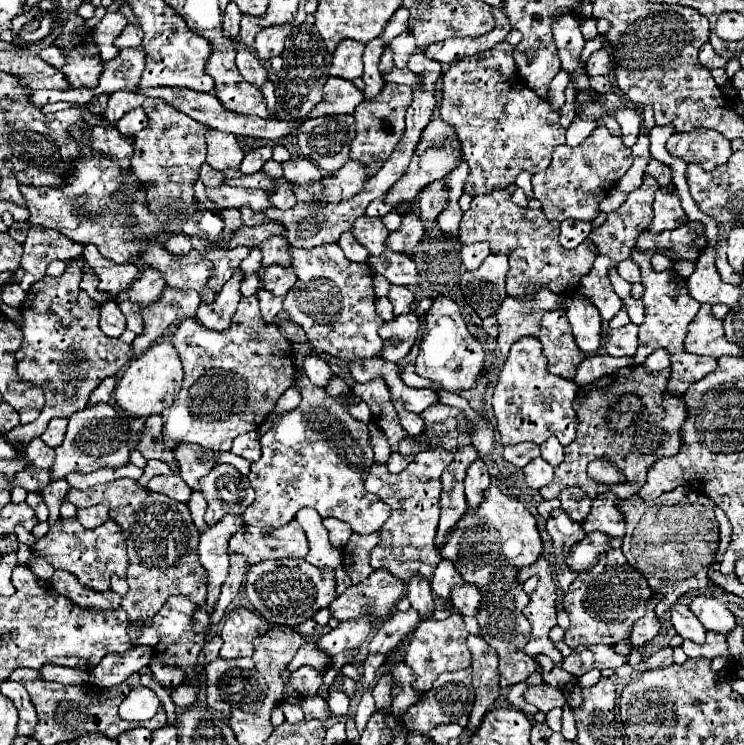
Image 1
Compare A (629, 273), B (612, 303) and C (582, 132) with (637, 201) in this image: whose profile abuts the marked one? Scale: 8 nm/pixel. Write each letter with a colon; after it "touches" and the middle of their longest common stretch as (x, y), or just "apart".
A: touches (622, 260)
B: touches (608, 257)
C: apart

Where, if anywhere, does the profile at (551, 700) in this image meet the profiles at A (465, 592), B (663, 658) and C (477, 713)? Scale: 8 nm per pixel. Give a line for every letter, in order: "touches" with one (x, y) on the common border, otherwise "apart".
A: apart
B: apart
C: apart

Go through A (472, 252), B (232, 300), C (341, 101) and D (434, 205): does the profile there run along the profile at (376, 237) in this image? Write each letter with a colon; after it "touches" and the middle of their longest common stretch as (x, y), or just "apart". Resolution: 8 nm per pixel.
A: apart
B: apart
C: apart
D: apart

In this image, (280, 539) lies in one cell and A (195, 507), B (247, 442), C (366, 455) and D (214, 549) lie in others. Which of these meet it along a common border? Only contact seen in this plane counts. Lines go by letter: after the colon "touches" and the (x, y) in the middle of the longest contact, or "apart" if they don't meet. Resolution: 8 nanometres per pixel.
A: apart
B: apart
C: touches (284, 524)
D: touches (230, 538)

